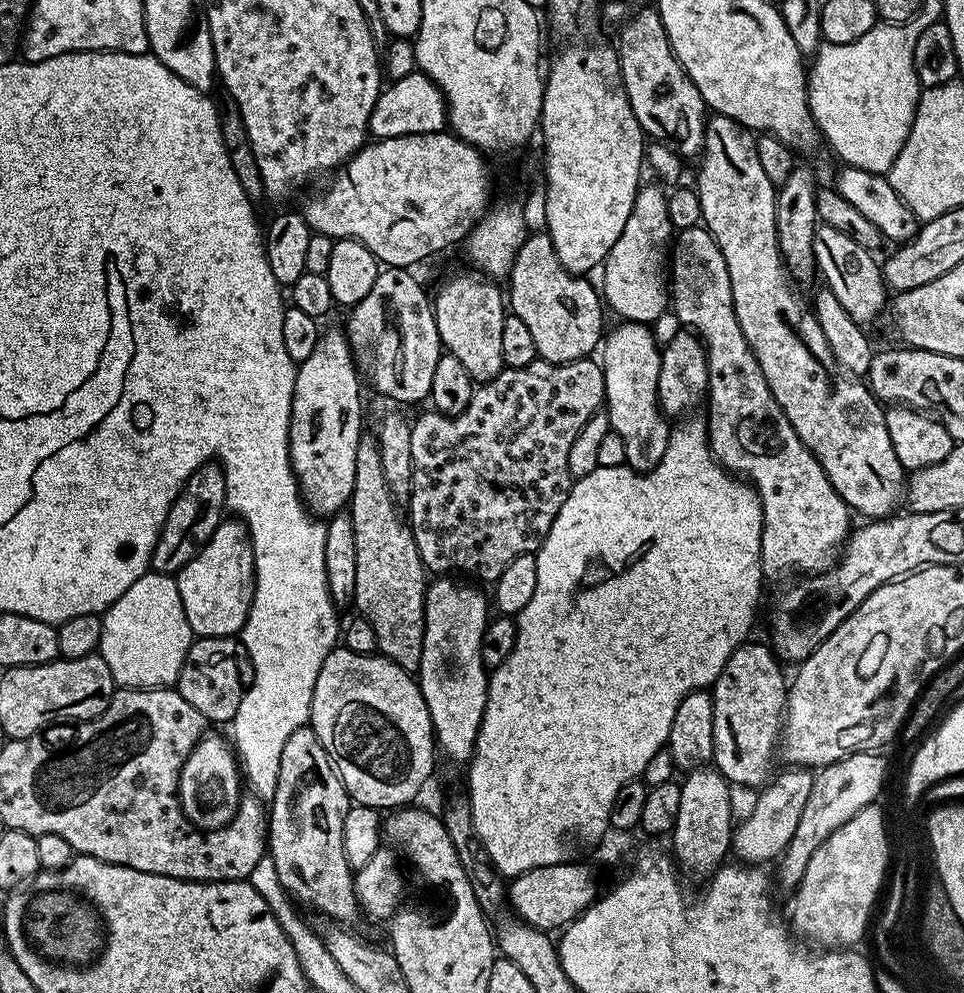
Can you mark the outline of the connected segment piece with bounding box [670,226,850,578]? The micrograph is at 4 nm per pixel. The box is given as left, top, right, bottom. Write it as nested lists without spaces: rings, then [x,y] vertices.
[[[703,226],[681,228],[671,241],[670,308],[681,325],[697,334],[707,349],[708,449],[724,469],[743,478],[760,495],[760,505],[764,511],[760,563],[765,577],[780,576],[783,572],[819,574],[825,571],[850,535],[848,503],[840,497],[838,490],[834,490],[818,458],[812,455],[812,451],[798,438],[798,434],[794,434],[794,426],[790,426],[786,414],[782,414],[782,406],[778,406],[774,394],[770,394],[770,386],[766,386],[762,366],[758,366],[758,358],[754,358],[742,334],[742,326],[738,326],[738,318],[734,314],[730,270],[726,270],[726,258],[722,258],[718,242]]]

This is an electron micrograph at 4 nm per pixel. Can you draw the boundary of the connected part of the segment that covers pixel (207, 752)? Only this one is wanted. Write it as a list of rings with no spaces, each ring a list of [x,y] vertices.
[[[205,735],[194,746],[180,771],[180,806],[184,817],[201,830],[225,828],[240,808],[242,769],[233,745],[225,737],[224,740],[220,736]]]

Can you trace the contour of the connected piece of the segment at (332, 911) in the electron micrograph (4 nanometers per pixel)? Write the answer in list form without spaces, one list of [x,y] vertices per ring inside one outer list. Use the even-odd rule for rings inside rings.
[[[305,726],[294,730],[290,738],[286,738],[286,746],[282,750],[282,762],[278,766],[278,790],[274,792],[274,798],[270,801],[270,815],[268,817],[268,846],[267,853],[272,857],[274,868],[272,872],[278,883],[293,896],[300,904],[305,904],[308,908],[313,908],[316,912],[321,912],[324,916],[329,916],[332,922],[348,922],[358,916],[358,905],[356,903],[356,882],[354,879],[354,869],[346,862],[346,852],[342,850],[342,822],[346,818],[350,807],[350,797],[348,791],[344,789],[344,783],[340,781],[340,775],[336,773],[331,760],[328,759],[328,751],[318,742],[311,726]]]

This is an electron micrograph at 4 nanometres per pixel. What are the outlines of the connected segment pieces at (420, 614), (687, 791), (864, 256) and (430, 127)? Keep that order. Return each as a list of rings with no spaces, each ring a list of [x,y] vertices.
[[[365,435],[358,446],[354,462],[354,490],[346,505],[346,511],[354,522],[354,608],[359,615],[374,626],[374,638],[379,655],[390,662],[402,666],[402,670],[419,673],[424,645],[424,593],[428,591],[429,581],[424,580],[426,569],[418,554],[418,546],[412,537],[409,521],[402,515],[397,500],[392,496],[382,470],[382,454],[375,435]]]
[[[712,766],[693,768],[685,776],[688,777],[680,784],[682,799],[678,805],[678,814],[670,833],[673,848],[671,851],[674,853],[675,863],[685,873],[688,871],[692,876],[708,878],[725,863],[724,855],[729,855],[730,852],[734,831],[733,789]]]
[[[817,223],[816,233],[813,236],[813,252],[819,275],[821,277],[824,275],[823,283],[833,292],[834,297],[838,298],[838,302],[842,304],[842,309],[846,310],[846,314],[856,321],[856,323],[861,326],[868,326],[868,323],[883,308],[885,311],[886,305],[890,300],[890,292],[886,287],[881,265],[878,263],[878,260],[876,264],[875,258],[872,257],[875,255],[869,249],[864,248],[858,242],[854,242],[854,238],[850,238],[850,234],[846,234],[842,230],[834,230],[834,226],[830,226],[829,224]]]
[[[417,70],[406,74],[406,78],[391,81],[381,91],[368,119],[368,131],[376,140],[389,140],[410,134],[443,132],[447,124],[448,103],[444,100],[439,86],[425,72]]]

